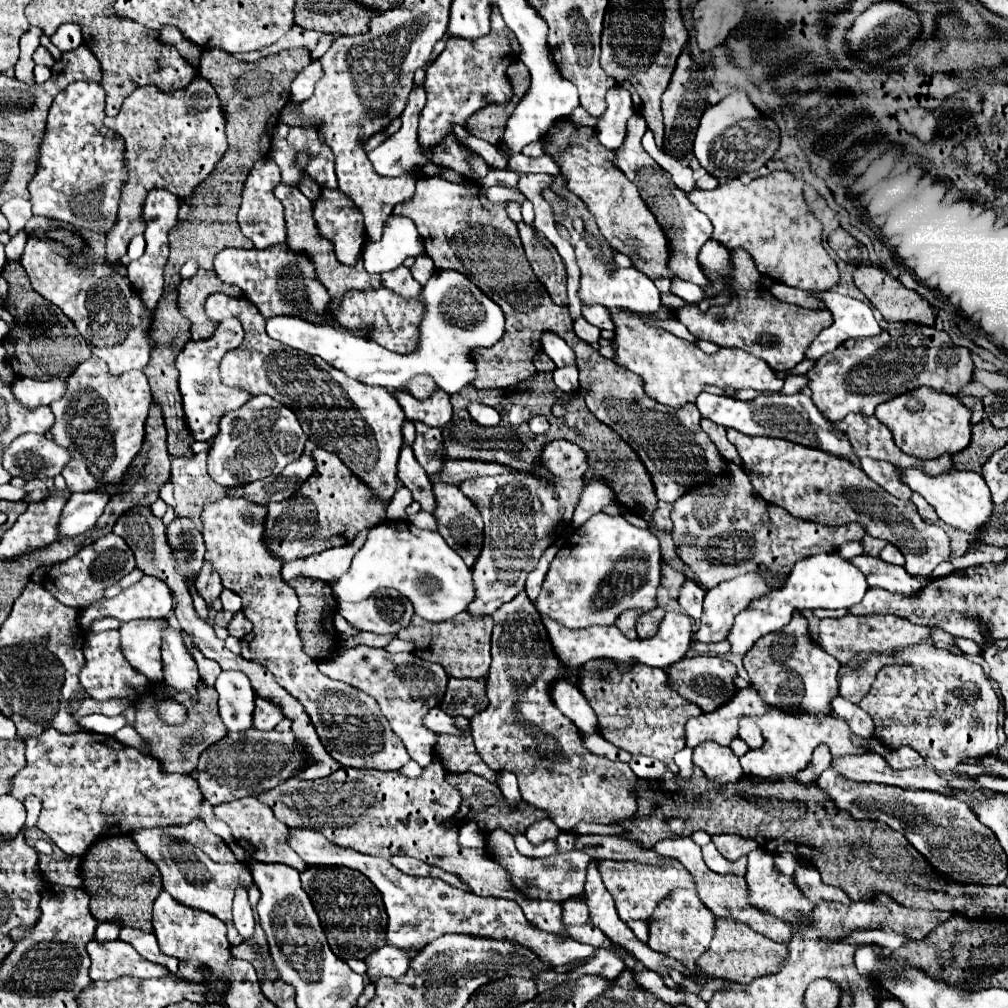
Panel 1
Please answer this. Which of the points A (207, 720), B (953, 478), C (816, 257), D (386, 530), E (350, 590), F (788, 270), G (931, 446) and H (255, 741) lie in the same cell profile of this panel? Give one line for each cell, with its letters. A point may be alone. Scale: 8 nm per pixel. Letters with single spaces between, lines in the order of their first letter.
A
B
C F
D E
G
H

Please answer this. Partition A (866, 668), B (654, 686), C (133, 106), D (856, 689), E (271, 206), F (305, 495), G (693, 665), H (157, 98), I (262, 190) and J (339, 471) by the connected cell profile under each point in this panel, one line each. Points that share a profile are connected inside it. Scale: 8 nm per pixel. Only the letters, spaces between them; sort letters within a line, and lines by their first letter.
A D
B
C H
E I
F J
G

